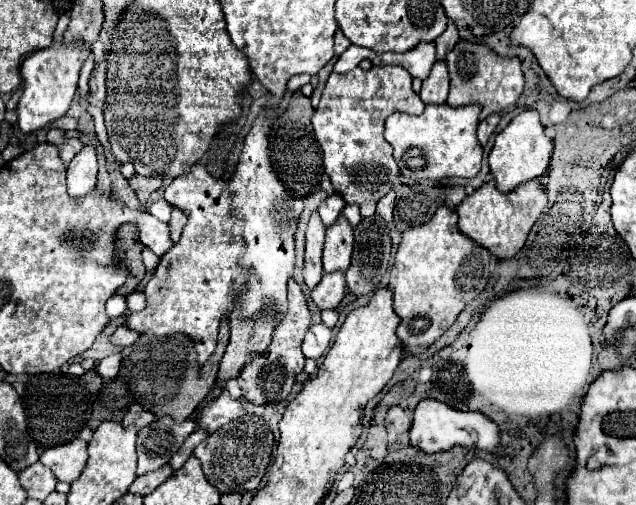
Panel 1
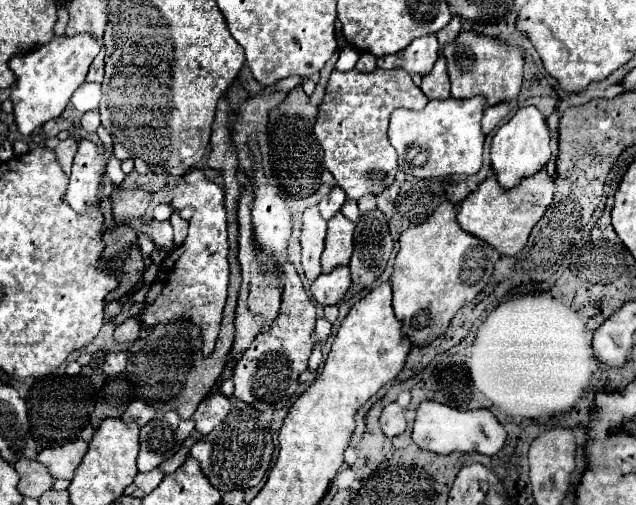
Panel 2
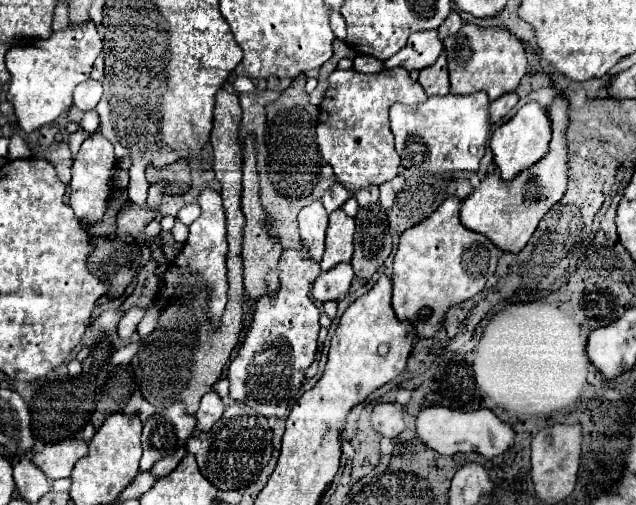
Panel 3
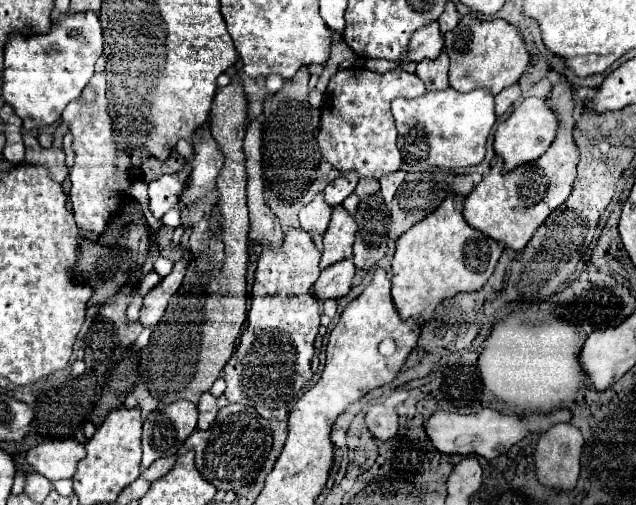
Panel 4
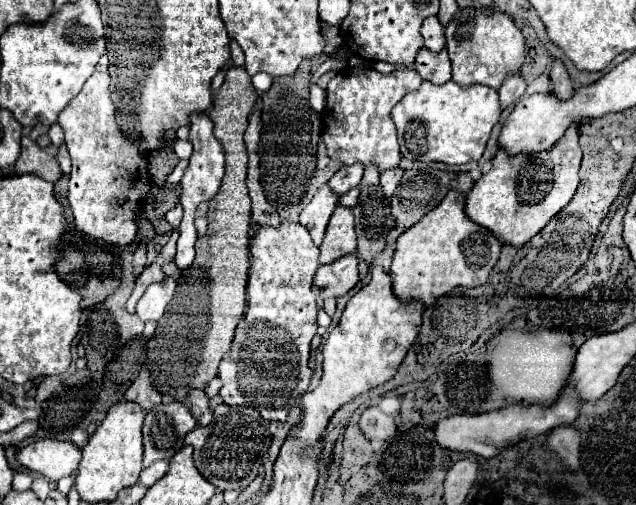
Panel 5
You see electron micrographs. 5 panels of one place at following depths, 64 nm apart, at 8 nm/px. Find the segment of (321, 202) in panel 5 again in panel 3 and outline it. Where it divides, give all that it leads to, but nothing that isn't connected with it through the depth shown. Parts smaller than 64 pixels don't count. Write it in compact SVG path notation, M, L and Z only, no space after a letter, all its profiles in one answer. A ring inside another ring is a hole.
M320 200L300 210L298 222L300 222L300 238L308 250L310 260L320 262L322 252L324 252L326 226L328 226L328 214L324 212L324 206L320 204Z

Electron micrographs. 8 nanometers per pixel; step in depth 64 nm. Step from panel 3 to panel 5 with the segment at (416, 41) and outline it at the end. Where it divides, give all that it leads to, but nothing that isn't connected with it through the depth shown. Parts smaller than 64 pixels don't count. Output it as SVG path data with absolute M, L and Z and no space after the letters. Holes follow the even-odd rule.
M430 16L428 20L424 20L420 34L424 38L424 46L430 52L440 52L446 46L446 38L444 38L444 28L438 24L436 16Z

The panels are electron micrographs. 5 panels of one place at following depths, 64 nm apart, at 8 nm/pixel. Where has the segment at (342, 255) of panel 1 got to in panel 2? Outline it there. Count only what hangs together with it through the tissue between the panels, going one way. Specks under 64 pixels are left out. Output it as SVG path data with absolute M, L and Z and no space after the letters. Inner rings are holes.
M340 212L328 222L326 248L322 252L322 270L330 272L338 266L348 266L354 248L352 234L354 234L354 222L344 218Z

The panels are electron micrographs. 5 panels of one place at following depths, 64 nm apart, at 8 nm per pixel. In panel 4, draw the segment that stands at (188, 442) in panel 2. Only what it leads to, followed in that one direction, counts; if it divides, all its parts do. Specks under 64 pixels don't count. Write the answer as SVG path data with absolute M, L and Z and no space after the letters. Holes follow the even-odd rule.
M170 456L170 458L158 458L150 468L146 468L146 470L142 472L142 476L144 476L144 480L154 482L154 480L162 478L164 474L168 474L168 472L172 470L174 464L176 464L176 456Z

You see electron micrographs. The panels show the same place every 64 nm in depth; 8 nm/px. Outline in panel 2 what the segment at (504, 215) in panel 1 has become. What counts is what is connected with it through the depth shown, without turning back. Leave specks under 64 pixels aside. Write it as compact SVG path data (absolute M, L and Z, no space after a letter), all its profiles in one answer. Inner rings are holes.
M556 156L550 158L546 168L542 168L534 176L524 178L512 190L500 188L496 178L484 180L472 194L468 194L466 200L462 200L462 204L458 208L460 228L470 232L472 236L484 240L486 244L490 244L494 250L498 250L504 256L518 254L524 248L534 224L542 218L546 208L552 204L554 186L556 186L554 184L554 170L552 170L554 164L556 164Z

